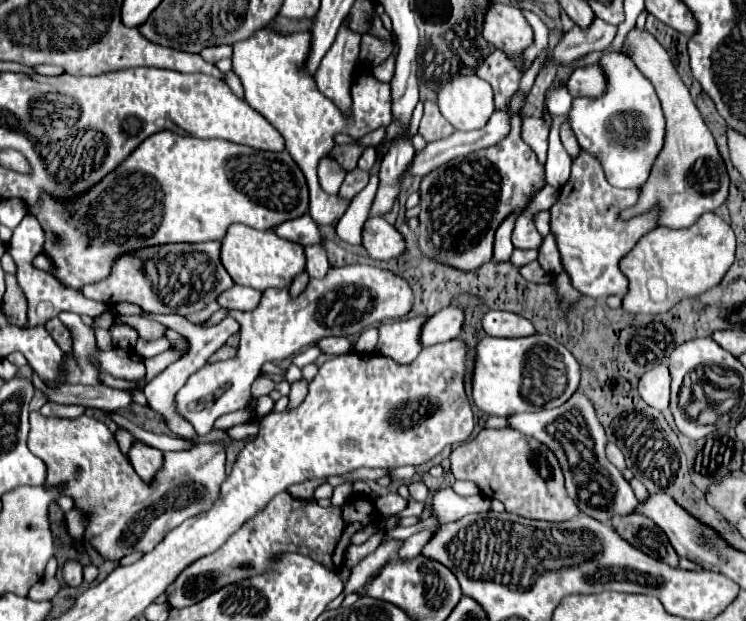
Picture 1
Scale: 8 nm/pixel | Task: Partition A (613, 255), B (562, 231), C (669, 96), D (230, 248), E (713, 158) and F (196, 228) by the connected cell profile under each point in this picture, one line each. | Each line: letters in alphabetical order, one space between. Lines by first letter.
A B
C E
D
F

